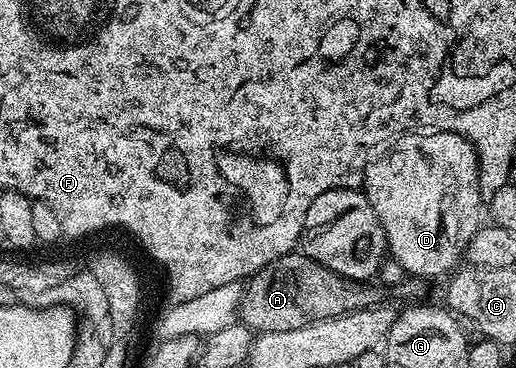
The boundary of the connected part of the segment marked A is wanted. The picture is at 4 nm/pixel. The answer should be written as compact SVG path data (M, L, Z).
M295 251L274 260L249 278L243 288L239 318L244 325L259 334L292 331L387 301L384 285L350 280L312 260L305 252Z

